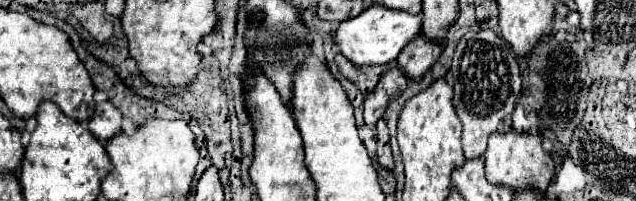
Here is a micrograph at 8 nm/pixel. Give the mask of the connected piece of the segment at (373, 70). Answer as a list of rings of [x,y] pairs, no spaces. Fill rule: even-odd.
[[[336,54],[336,64],[338,64],[340,72],[362,90],[362,94],[372,92],[374,86],[378,84],[380,74],[386,70],[386,66],[354,66],[342,54]]]

